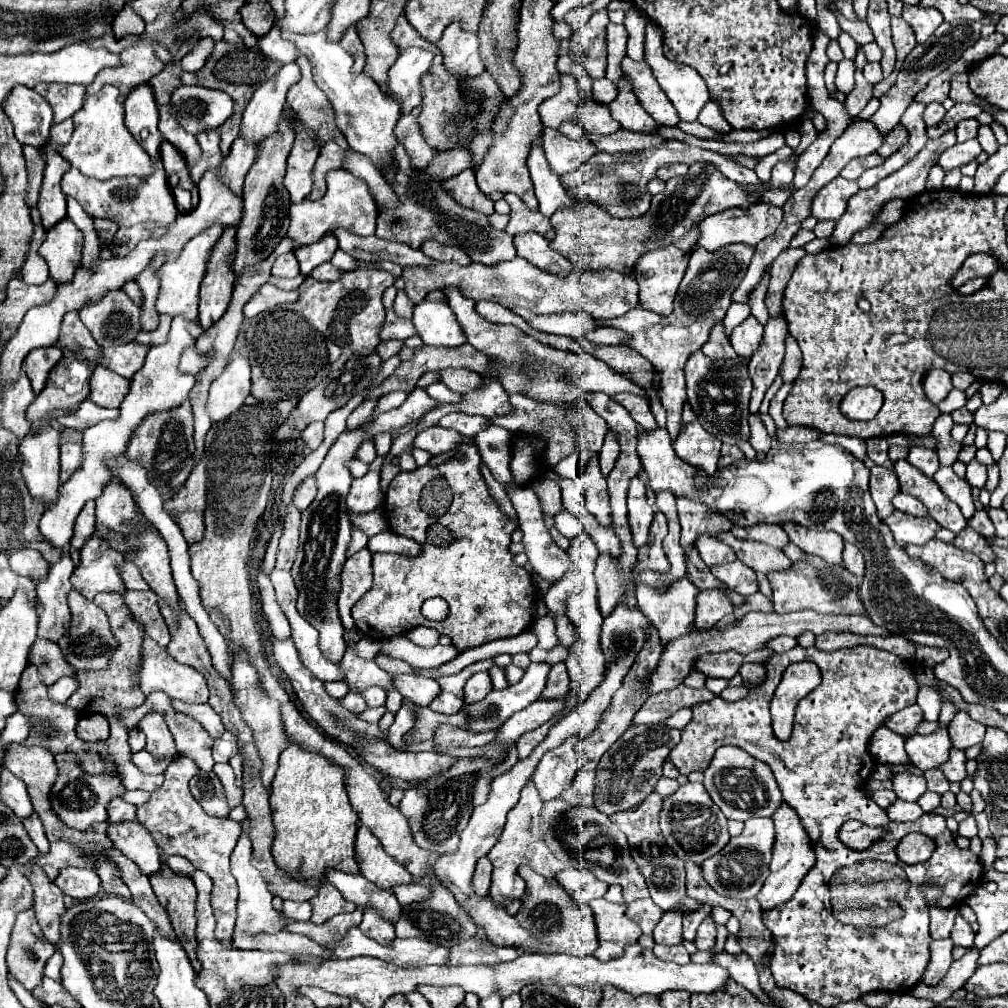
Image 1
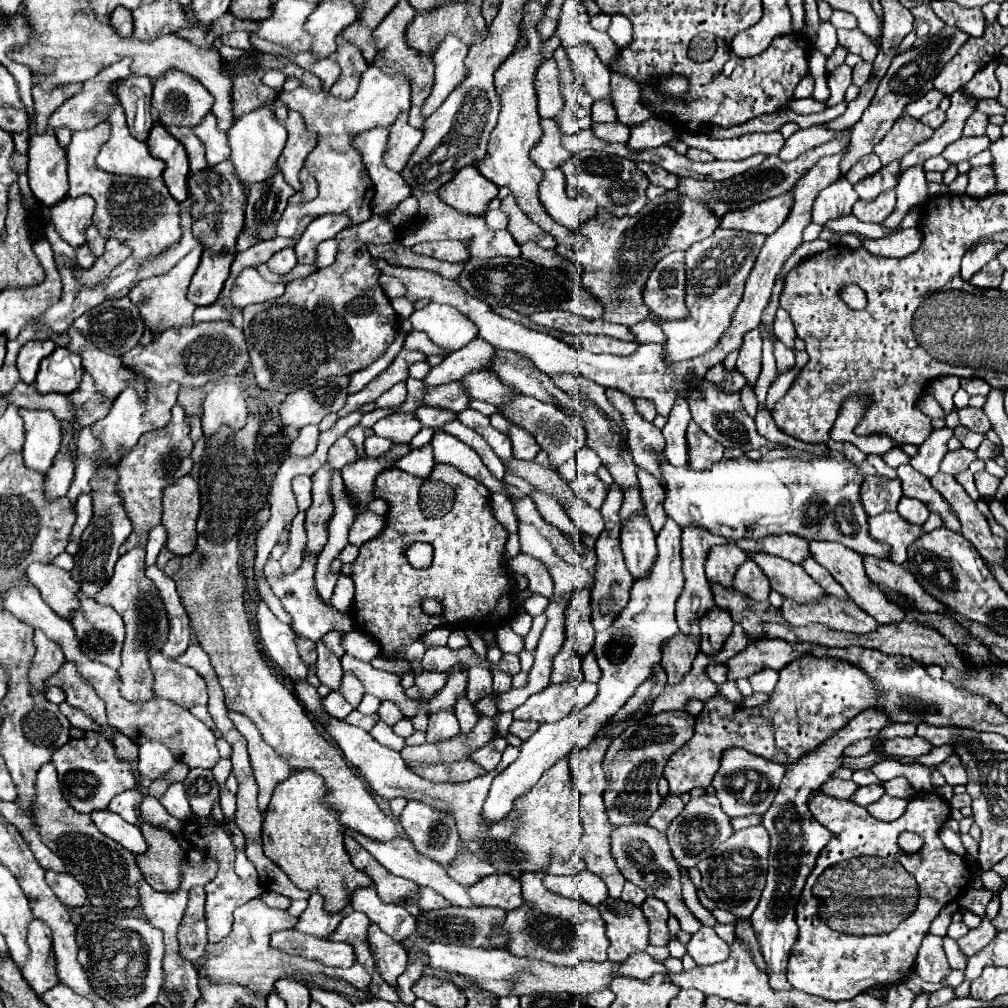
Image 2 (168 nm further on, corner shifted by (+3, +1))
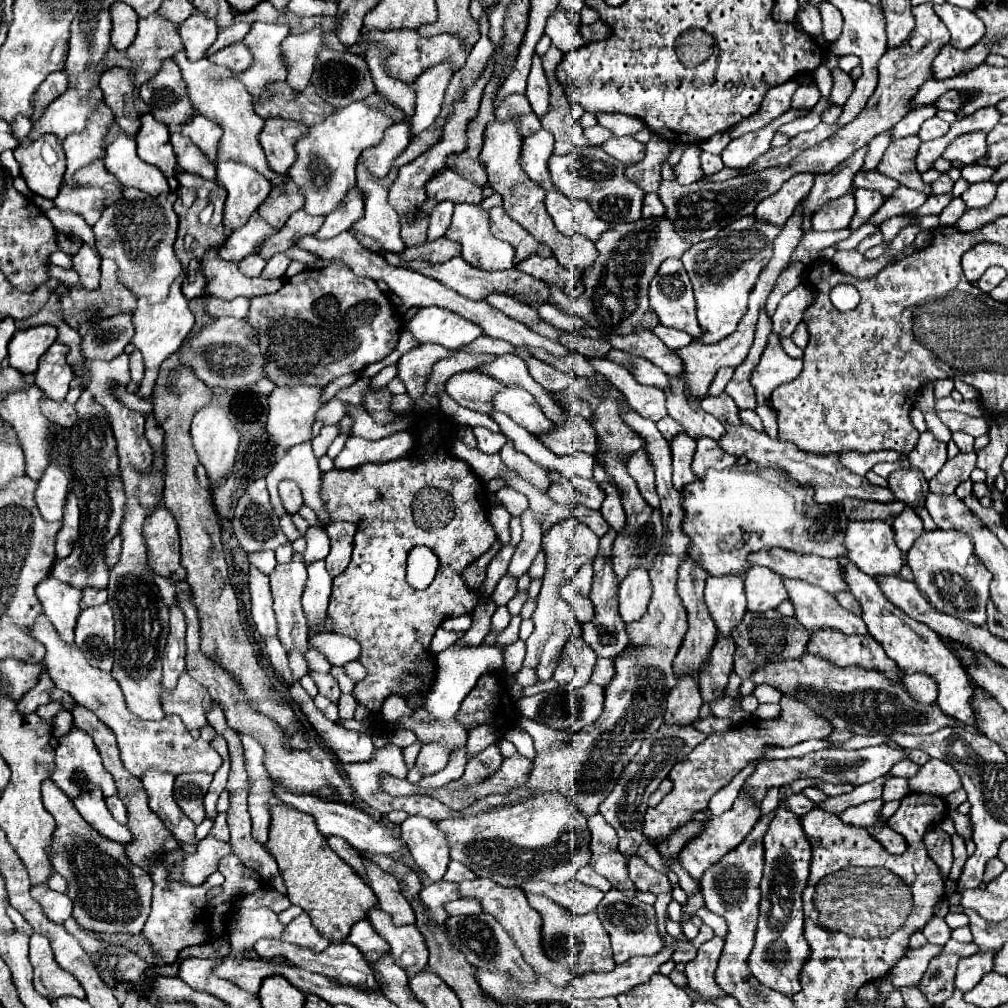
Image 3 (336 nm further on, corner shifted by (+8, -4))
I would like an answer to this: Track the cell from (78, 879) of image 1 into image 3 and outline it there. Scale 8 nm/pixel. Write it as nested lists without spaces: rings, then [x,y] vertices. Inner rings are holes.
[[[38,885],[38,887],[32,887],[32,897],[42,905],[42,911],[44,915],[62,925],[70,915],[72,915],[72,903],[70,903],[70,897],[64,895],[64,893],[56,893],[52,891],[48,885]]]

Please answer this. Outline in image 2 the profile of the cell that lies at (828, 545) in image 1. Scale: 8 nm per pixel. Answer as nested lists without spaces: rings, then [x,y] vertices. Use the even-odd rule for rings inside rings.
[[[807,540],[809,544],[809,552],[811,558],[817,560],[825,570],[831,572],[831,576],[845,588],[845,592],[853,598],[853,602],[865,610],[869,616],[873,616],[879,624],[891,624],[891,622],[901,622],[905,620],[905,612],[903,608],[895,606],[893,602],[889,602],[885,598],[885,592],[881,588],[877,588],[865,574],[863,570],[863,558],[859,554],[855,554],[853,550],[849,550],[847,546],[839,544],[839,542],[829,542],[829,540]]]

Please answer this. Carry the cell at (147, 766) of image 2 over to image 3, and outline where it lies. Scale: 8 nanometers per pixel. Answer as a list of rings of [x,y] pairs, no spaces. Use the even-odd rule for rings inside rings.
[[[148,771],[142,777],[142,785],[150,797],[150,809],[164,821],[172,835],[180,843],[194,843],[194,823],[186,819],[172,795],[174,777],[160,771]]]

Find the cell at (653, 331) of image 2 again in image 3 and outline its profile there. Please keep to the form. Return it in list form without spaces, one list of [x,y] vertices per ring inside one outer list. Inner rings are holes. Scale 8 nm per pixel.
[[[658,325],[656,329],[652,329],[670,349],[680,349],[680,347],[686,347],[686,345],[690,345],[690,341],[692,341],[692,337],[688,335],[688,333],[684,333],[684,331],[678,331],[678,329],[668,329],[668,327],[664,327],[664,325]]]

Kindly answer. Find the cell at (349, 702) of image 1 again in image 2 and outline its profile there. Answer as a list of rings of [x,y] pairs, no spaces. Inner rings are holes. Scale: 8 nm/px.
[[[331,692],[329,696],[325,696],[325,698],[323,698],[323,706],[325,706],[325,710],[327,710],[331,716],[335,716],[335,718],[339,718],[339,720],[343,720],[343,718],[353,710],[353,706],[341,696],[341,692]]]

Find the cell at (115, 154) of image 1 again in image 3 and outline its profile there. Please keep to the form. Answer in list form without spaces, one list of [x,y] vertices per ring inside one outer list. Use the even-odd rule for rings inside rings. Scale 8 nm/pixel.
[[[120,133],[106,149],[106,169],[118,177],[124,187],[136,187],[152,197],[170,193],[166,177],[154,165],[148,165],[136,155],[136,141]]]

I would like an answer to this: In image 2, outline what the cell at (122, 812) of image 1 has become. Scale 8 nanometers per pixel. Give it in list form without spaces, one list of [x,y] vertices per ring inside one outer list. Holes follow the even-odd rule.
[[[125,790],[123,794],[115,796],[109,804],[109,810],[119,814],[123,820],[131,822],[131,824],[137,824],[137,808],[141,806],[143,802],[143,794],[139,790]]]

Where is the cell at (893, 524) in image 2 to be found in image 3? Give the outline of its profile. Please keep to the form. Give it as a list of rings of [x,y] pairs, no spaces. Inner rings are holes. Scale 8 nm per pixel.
[[[856,523],[846,527],[844,547],[846,559],[870,577],[894,575],[902,569],[902,553],[898,551],[888,523]]]

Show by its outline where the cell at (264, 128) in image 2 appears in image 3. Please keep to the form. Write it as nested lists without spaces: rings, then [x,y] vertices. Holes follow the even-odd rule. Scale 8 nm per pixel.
[[[216,161],[216,167],[218,167],[216,181],[228,193],[224,207],[224,227],[228,231],[236,231],[246,225],[250,215],[268,197],[272,185],[254,169],[242,163]]]

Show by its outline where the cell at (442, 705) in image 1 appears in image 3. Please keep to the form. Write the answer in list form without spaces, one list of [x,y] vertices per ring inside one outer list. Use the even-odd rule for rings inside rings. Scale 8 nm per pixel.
[[[430,743],[420,749],[420,755],[416,759],[416,769],[420,771],[420,775],[434,775],[434,773],[442,771],[446,767],[446,763],[448,763],[446,749],[442,745]]]

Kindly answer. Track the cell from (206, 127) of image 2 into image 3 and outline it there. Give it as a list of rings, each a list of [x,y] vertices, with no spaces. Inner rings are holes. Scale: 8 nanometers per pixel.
[[[194,115],[190,123],[182,125],[182,135],[190,137],[210,159],[216,159],[222,127],[218,127],[214,121],[206,119],[204,115]]]

